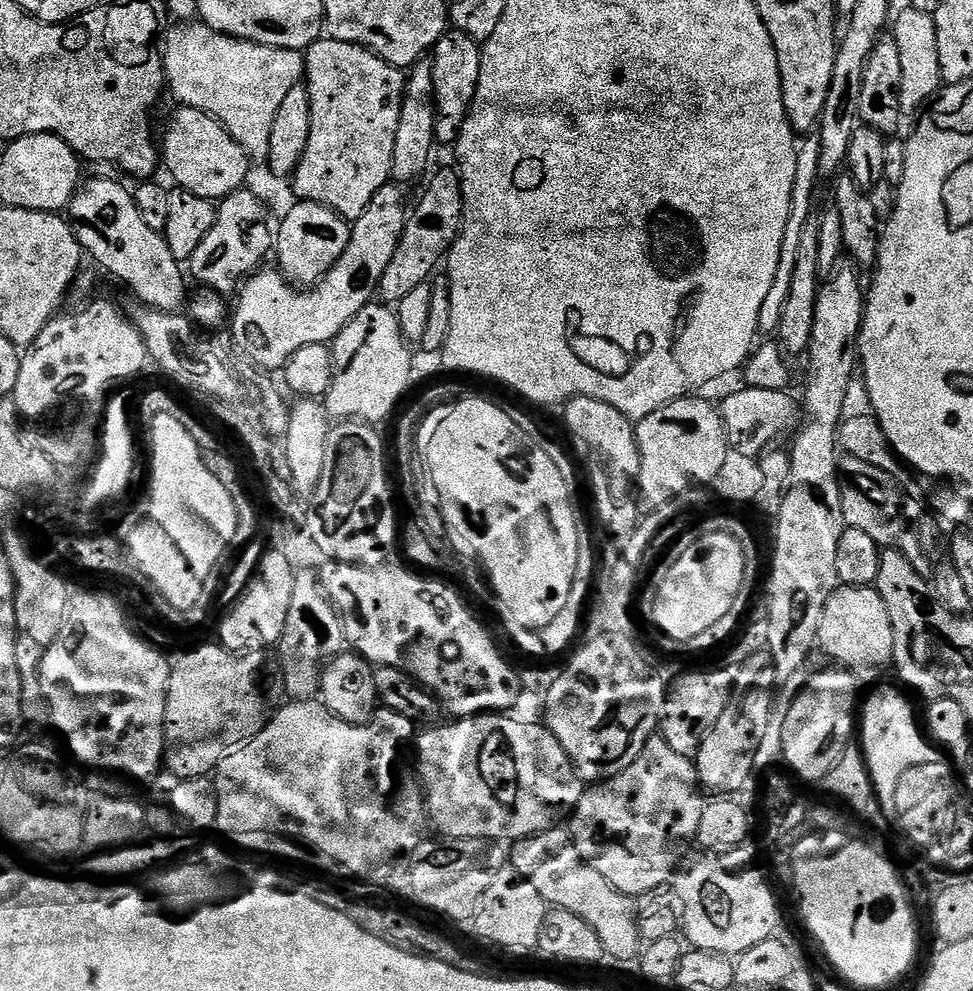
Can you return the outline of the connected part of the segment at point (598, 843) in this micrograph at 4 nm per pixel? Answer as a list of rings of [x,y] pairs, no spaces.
[[[657,734],[648,739],[646,746],[642,746],[642,754],[638,754],[638,758],[634,758],[634,762],[630,762],[630,766],[626,766],[620,776],[593,783],[585,791],[571,813],[570,835],[578,854],[582,854],[584,861],[594,866],[594,870],[598,870],[606,882],[627,896],[647,897],[652,894],[647,892],[652,892],[667,882],[668,875],[670,880],[677,871],[676,863],[688,840],[689,844],[695,841],[705,805],[700,796],[702,797],[702,792],[698,787],[695,763],[689,757],[678,754],[678,750],[670,747],[670,742],[666,742],[664,736]]]

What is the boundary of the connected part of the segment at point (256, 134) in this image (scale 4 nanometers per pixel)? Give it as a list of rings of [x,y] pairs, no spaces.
[[[203,22],[177,23],[162,40],[164,58],[164,79],[167,91],[177,105],[185,108],[197,108],[212,116],[246,150],[253,161],[267,161],[270,150],[270,126],[274,126],[274,117],[286,99],[286,94],[304,79],[304,52],[294,49],[272,48],[269,45],[256,44],[254,41],[240,40],[215,32]]]

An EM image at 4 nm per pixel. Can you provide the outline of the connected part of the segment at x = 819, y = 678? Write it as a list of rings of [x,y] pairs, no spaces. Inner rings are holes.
[[[829,667],[827,672],[817,672],[808,681],[808,687],[803,694],[790,706],[790,710],[783,713],[784,729],[780,732],[780,744],[784,747],[784,760],[801,776],[804,780],[823,781],[830,770],[842,758],[842,754],[850,746],[848,740],[852,736],[852,711],[857,711],[858,700],[856,704],[856,684],[857,677],[853,676],[847,670],[841,670],[839,667]]]

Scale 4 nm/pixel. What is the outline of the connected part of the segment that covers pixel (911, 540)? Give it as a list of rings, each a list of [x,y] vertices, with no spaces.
[[[844,456],[838,467],[844,489],[842,514],[845,525],[870,534],[870,538],[874,538],[881,549],[900,552],[912,563],[914,570],[918,570],[920,576],[931,577],[937,559],[936,547],[940,544],[937,517],[928,516],[927,510],[914,497],[907,496],[900,489],[901,481],[886,474],[886,470],[878,470],[878,466],[870,466],[867,462],[858,462],[858,458],[853,456]]]

